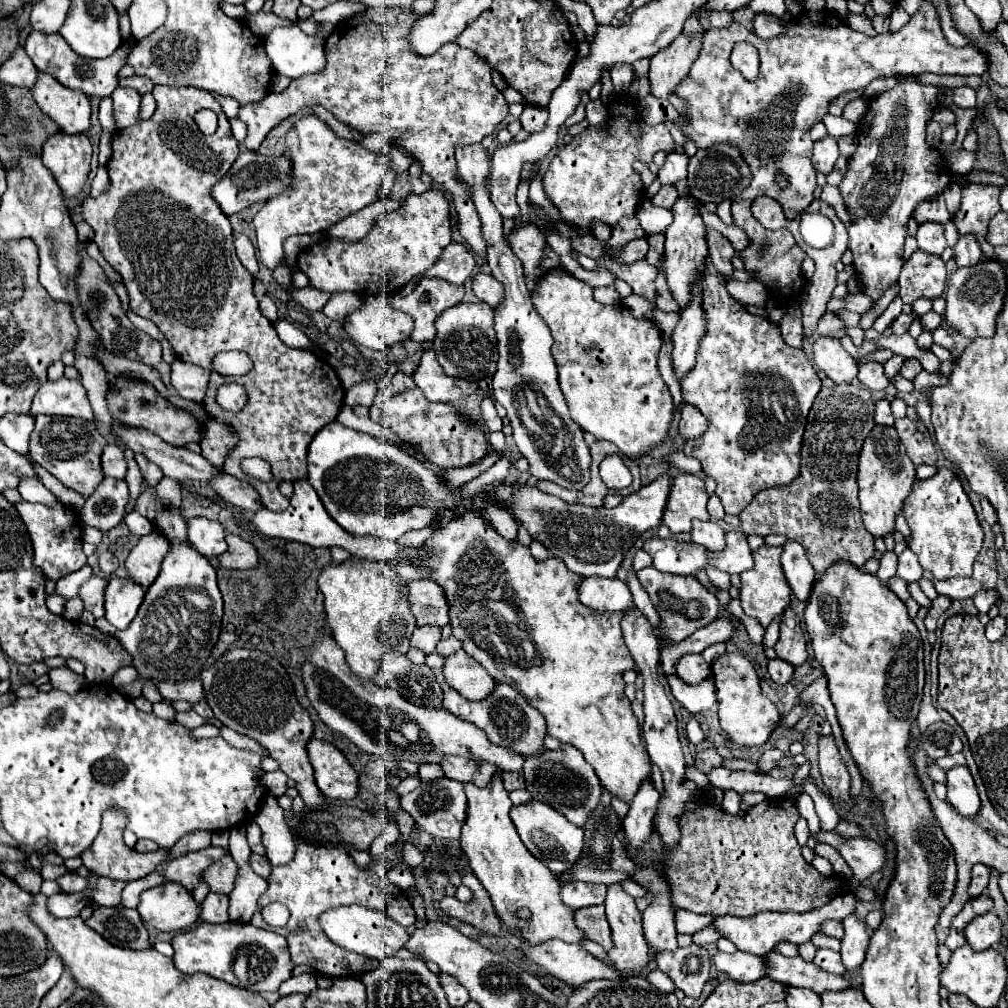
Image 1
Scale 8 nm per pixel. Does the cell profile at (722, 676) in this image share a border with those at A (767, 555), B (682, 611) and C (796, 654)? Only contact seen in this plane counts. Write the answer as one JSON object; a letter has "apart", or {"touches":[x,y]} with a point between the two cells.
{"A":"apart","B":"apart","C":"apart"}

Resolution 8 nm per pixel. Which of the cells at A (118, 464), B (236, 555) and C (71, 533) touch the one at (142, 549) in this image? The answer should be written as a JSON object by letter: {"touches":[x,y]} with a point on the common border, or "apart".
{"A":"apart","B":"apart","C":"apart"}

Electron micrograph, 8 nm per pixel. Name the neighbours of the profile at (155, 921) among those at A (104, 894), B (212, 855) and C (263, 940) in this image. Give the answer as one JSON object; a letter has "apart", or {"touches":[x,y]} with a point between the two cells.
{"A":"apart","B":{"touches":[179,883]},"C":{"touches":[182,929]}}

